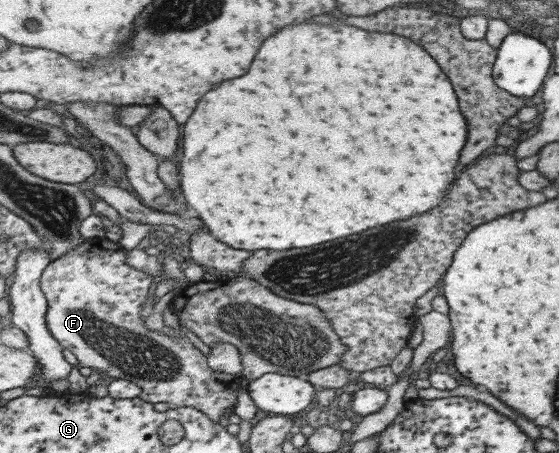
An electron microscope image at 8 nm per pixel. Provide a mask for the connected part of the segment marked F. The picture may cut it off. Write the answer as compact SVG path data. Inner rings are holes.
M98 237L91 239L88 238L82 246L78 246L75 250L72 250L71 254L64 255L62 259L51 261L51 266L48 266L47 271L44 271L42 287L44 294L47 296L49 301L47 321L48 328L50 328L52 331L52 336L58 339L64 348L68 349L75 355L81 366L89 367L96 371L104 371L108 373L108 375L117 379L126 378L127 380L136 382L138 385L140 385L140 387L142 387L142 389L144 389L144 392L142 392L140 395L140 398L143 401L152 404L166 403L173 407L195 407L196 409L206 413L206 415L211 416L215 422L220 421L220 419L222 419L222 415L226 415L226 413L228 413L230 409L234 409L236 403L238 403L238 389L240 389L240 383L242 383L242 379L244 379L244 377L242 374L234 375L214 371L211 368L208 358L204 356L204 353L202 353L200 349L192 346L188 340L180 337L178 337L178 340L174 340L174 338L164 335L164 333L161 333L161 331L150 331L150 329L146 327L146 321L144 321L145 319L142 319L142 309L144 309L146 301L150 299L150 291L152 291L152 285L154 285L155 281L150 275L148 275L147 272L139 271L138 269L131 267L131 265L127 263L127 258L128 251L123 247L122 244L119 242L110 241L105 237Z

